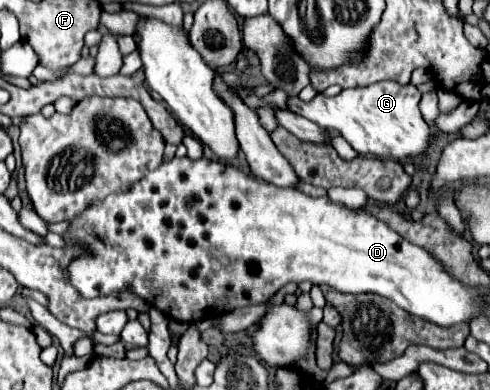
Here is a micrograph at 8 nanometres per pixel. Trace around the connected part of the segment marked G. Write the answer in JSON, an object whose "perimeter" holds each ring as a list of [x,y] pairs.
{"perimeter":[[[380,81],[362,89],[344,89],[336,97],[318,93],[312,101],[304,103],[298,97],[290,97],[286,109],[298,113],[328,131],[338,131],[358,155],[374,155],[380,159],[406,159],[422,155],[428,147],[430,129],[420,115],[418,101],[422,93],[414,85],[400,85],[396,81]]]}

